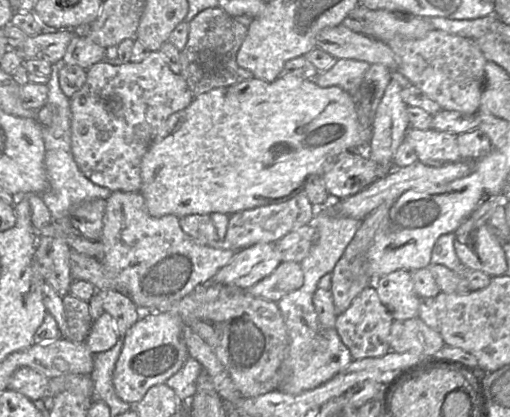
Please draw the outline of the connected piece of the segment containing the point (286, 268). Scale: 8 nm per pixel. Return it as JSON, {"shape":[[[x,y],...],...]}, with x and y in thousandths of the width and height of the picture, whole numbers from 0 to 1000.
{"shape":[[[553,628],[527,662],[486,691],[490,707],[543,724],[565,703],[586,693],[596,659],[586,628]]]}

